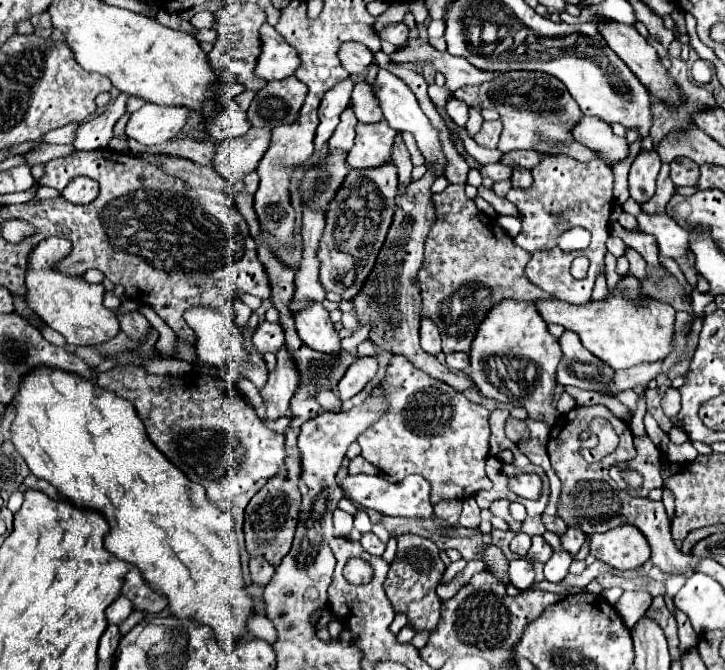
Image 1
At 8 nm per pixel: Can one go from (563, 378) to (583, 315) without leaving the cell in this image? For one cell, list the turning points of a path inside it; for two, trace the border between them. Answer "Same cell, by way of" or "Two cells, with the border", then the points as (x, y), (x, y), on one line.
Two cells, with the border (566, 331), (571, 330), (575, 332), (582, 341), (582, 344), (595, 357), (600, 358), (602, 362), (605, 362), (610, 368), (617, 371)

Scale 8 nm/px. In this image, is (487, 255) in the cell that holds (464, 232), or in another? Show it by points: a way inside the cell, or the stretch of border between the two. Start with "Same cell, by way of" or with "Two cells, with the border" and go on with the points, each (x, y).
Same cell, by way of (473, 228)

